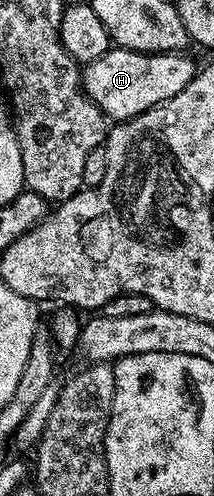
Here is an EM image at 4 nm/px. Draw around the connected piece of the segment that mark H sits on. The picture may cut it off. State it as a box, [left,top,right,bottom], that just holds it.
[82,46,197,122]

